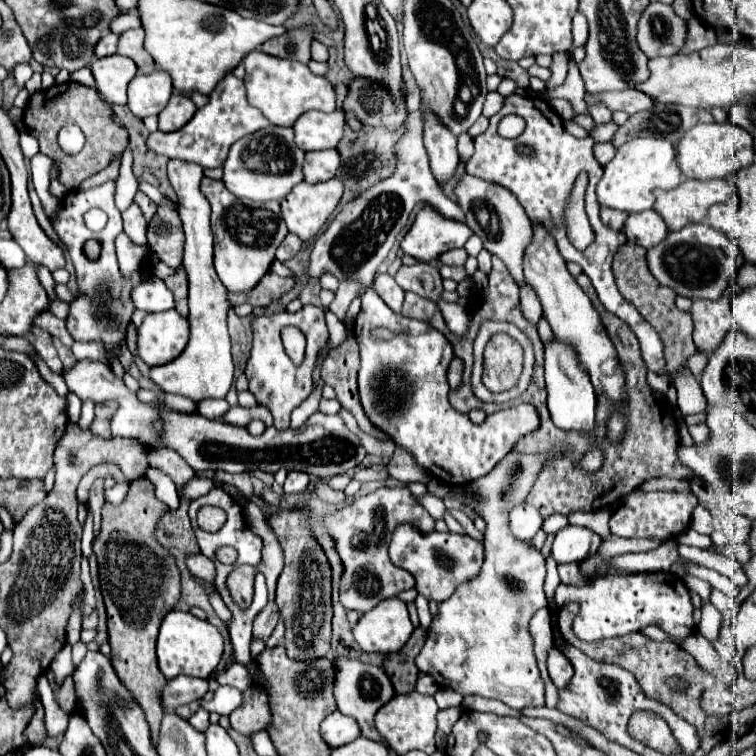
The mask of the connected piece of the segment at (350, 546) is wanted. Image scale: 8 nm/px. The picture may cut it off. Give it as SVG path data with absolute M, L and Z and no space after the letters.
M407 486L379 488L343 508L337 508L337 512L325 518L325 528L335 540L335 550L345 568L339 584L339 602L345 610L357 610L359 614L365 614L381 600L393 598L399 592L407 590L407 572L397 568L387 554L393 528L399 524L413 524L425 534L435 530L435 520L423 506L415 502Z

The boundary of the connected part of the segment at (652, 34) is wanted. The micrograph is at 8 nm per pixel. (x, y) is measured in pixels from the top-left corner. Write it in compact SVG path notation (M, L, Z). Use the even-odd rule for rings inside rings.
M663 2L649 4L637 24L637 46L647 58L675 56L687 40L687 22Z

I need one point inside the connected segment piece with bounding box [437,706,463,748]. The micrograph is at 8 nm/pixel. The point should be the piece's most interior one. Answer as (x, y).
(446, 718)

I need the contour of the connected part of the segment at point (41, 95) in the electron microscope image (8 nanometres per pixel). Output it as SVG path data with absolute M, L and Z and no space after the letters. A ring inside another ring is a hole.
M65 82L61 86L53 86L49 90L35 92L25 108L23 120L25 120L27 132L39 140L41 152L59 164L59 182L63 186L67 186L67 190L77 188L85 178L103 170L115 154L123 154L123 150L129 142L127 130L119 128L111 120L111 106L107 106L95 90L91 90L83 84L77 84L77 82ZM65 124L77 124L85 134L87 142L77 156L65 156L57 144L57 132Z

